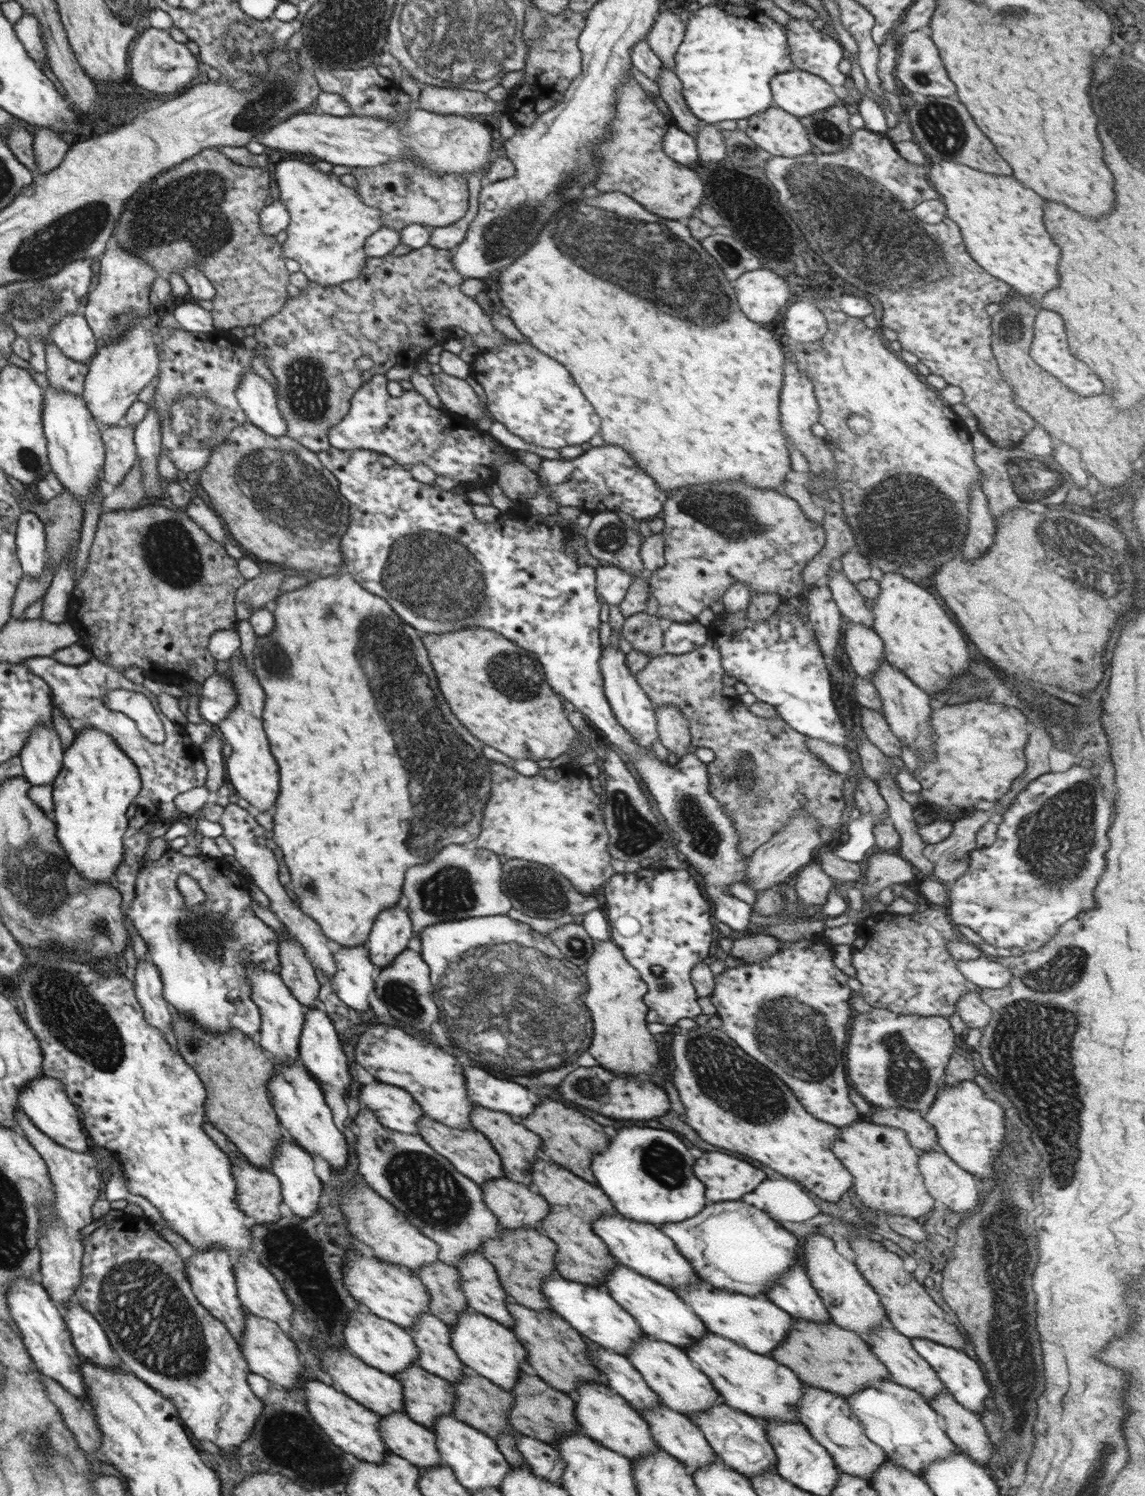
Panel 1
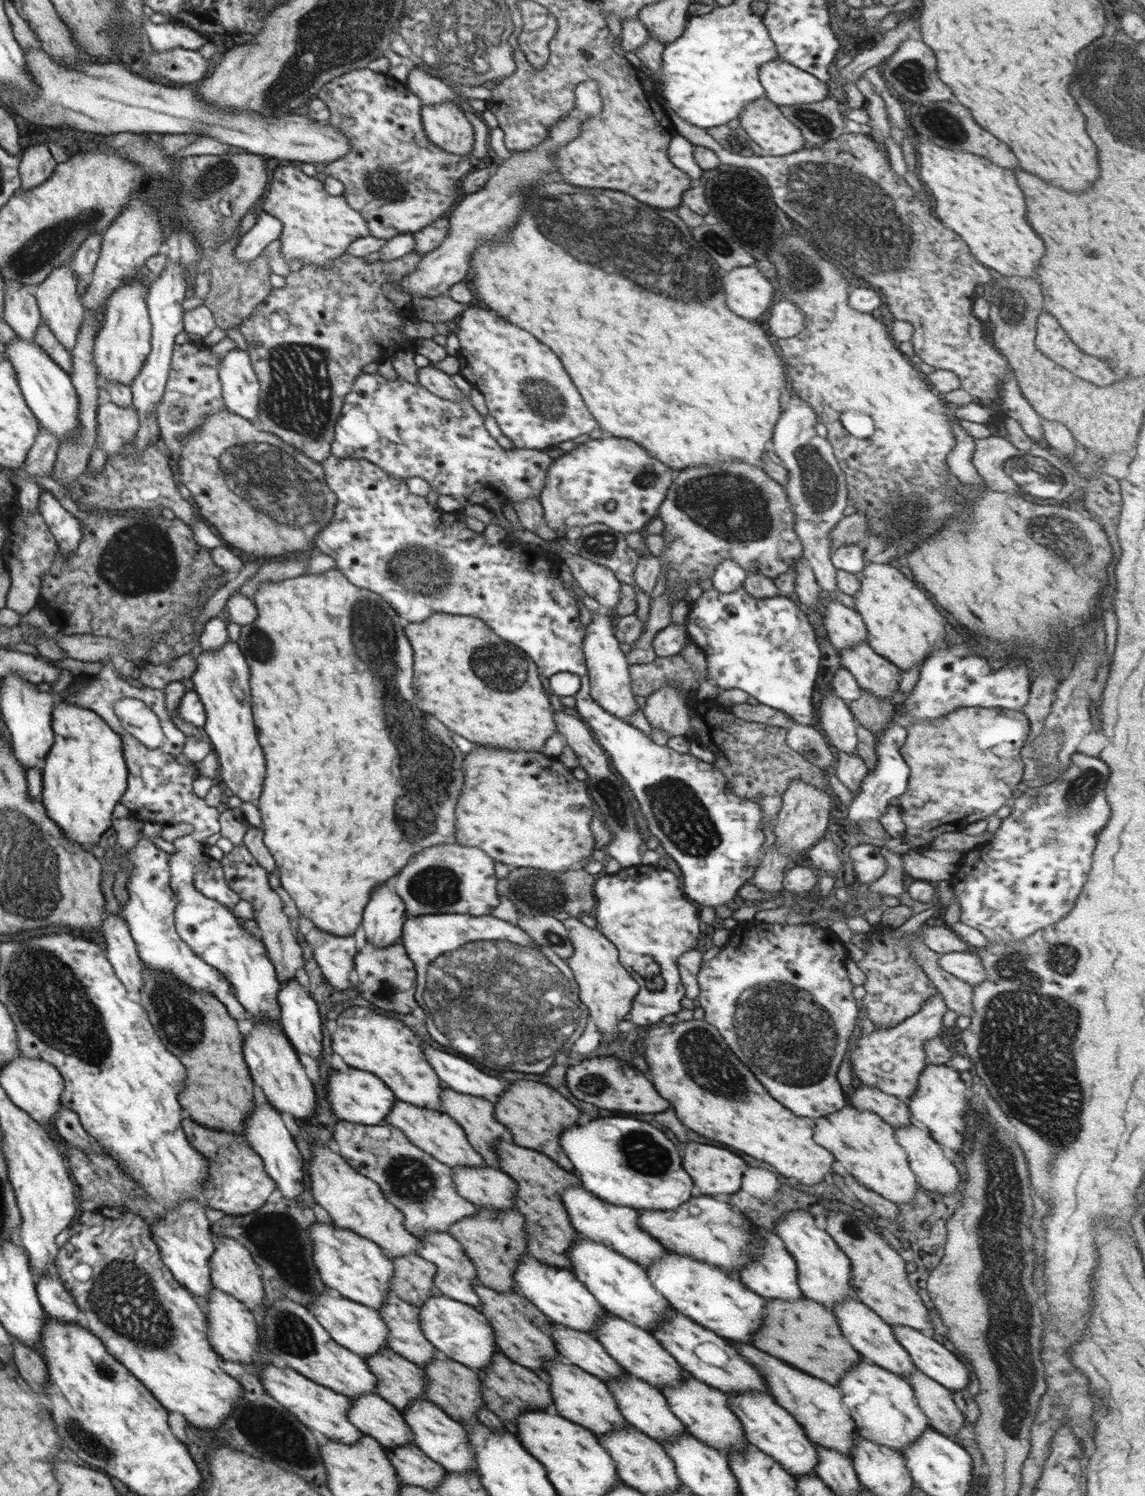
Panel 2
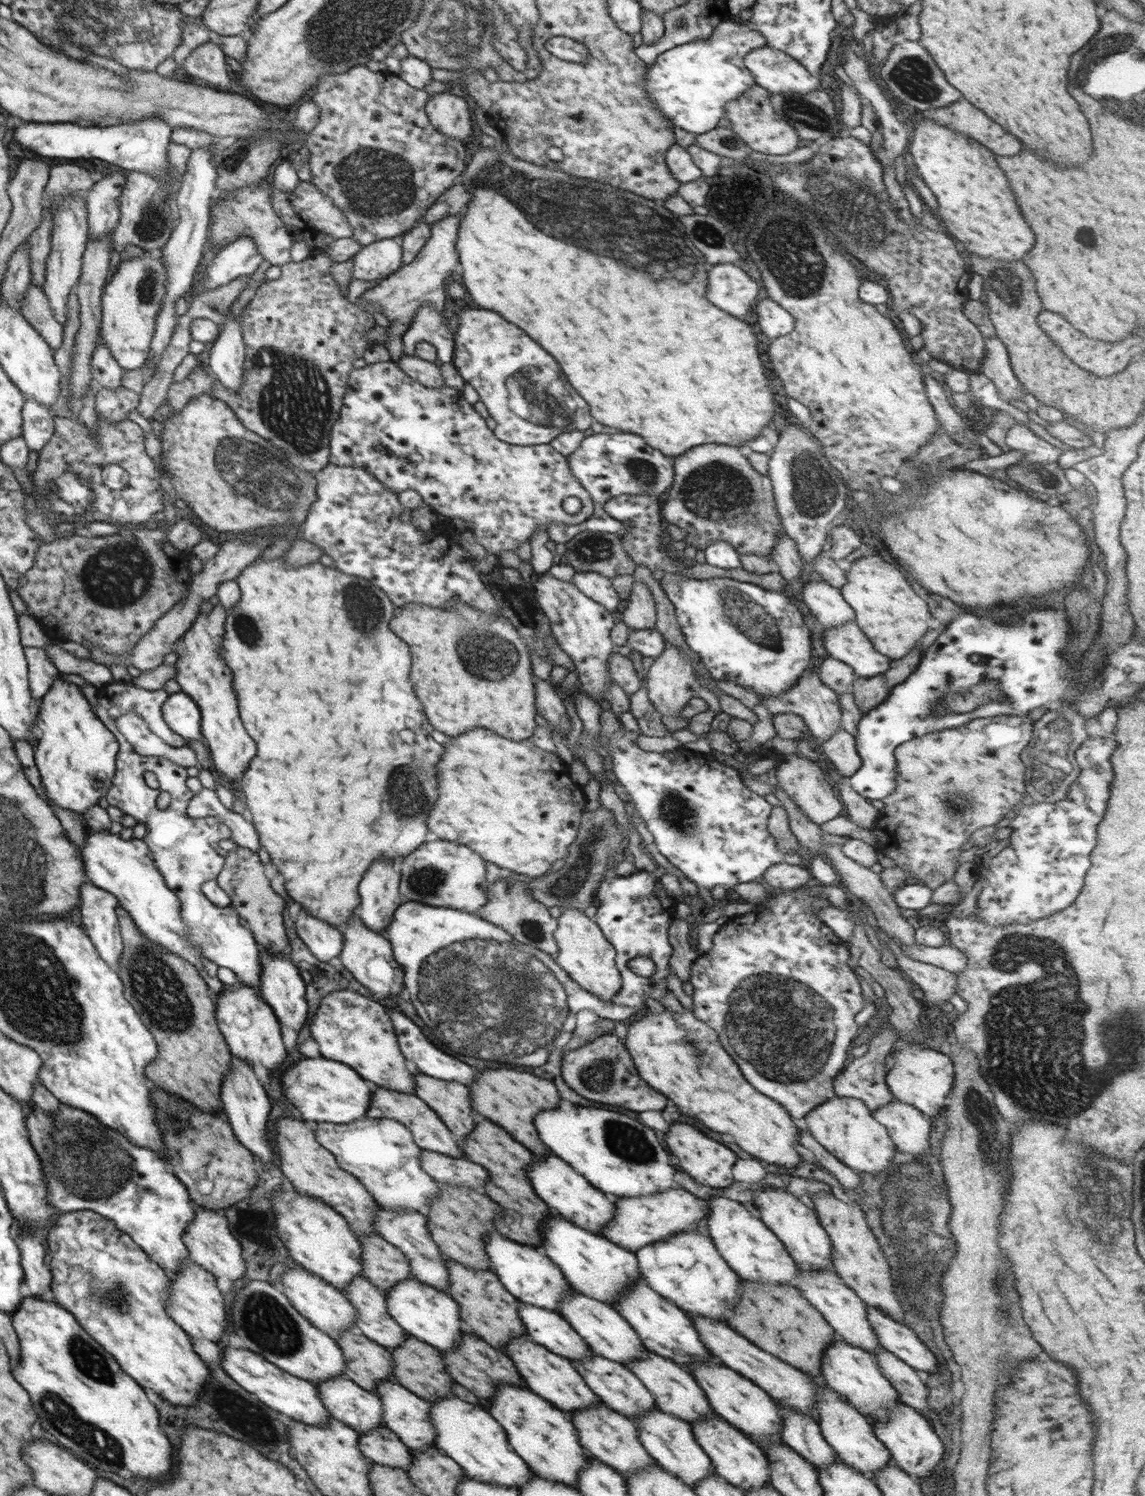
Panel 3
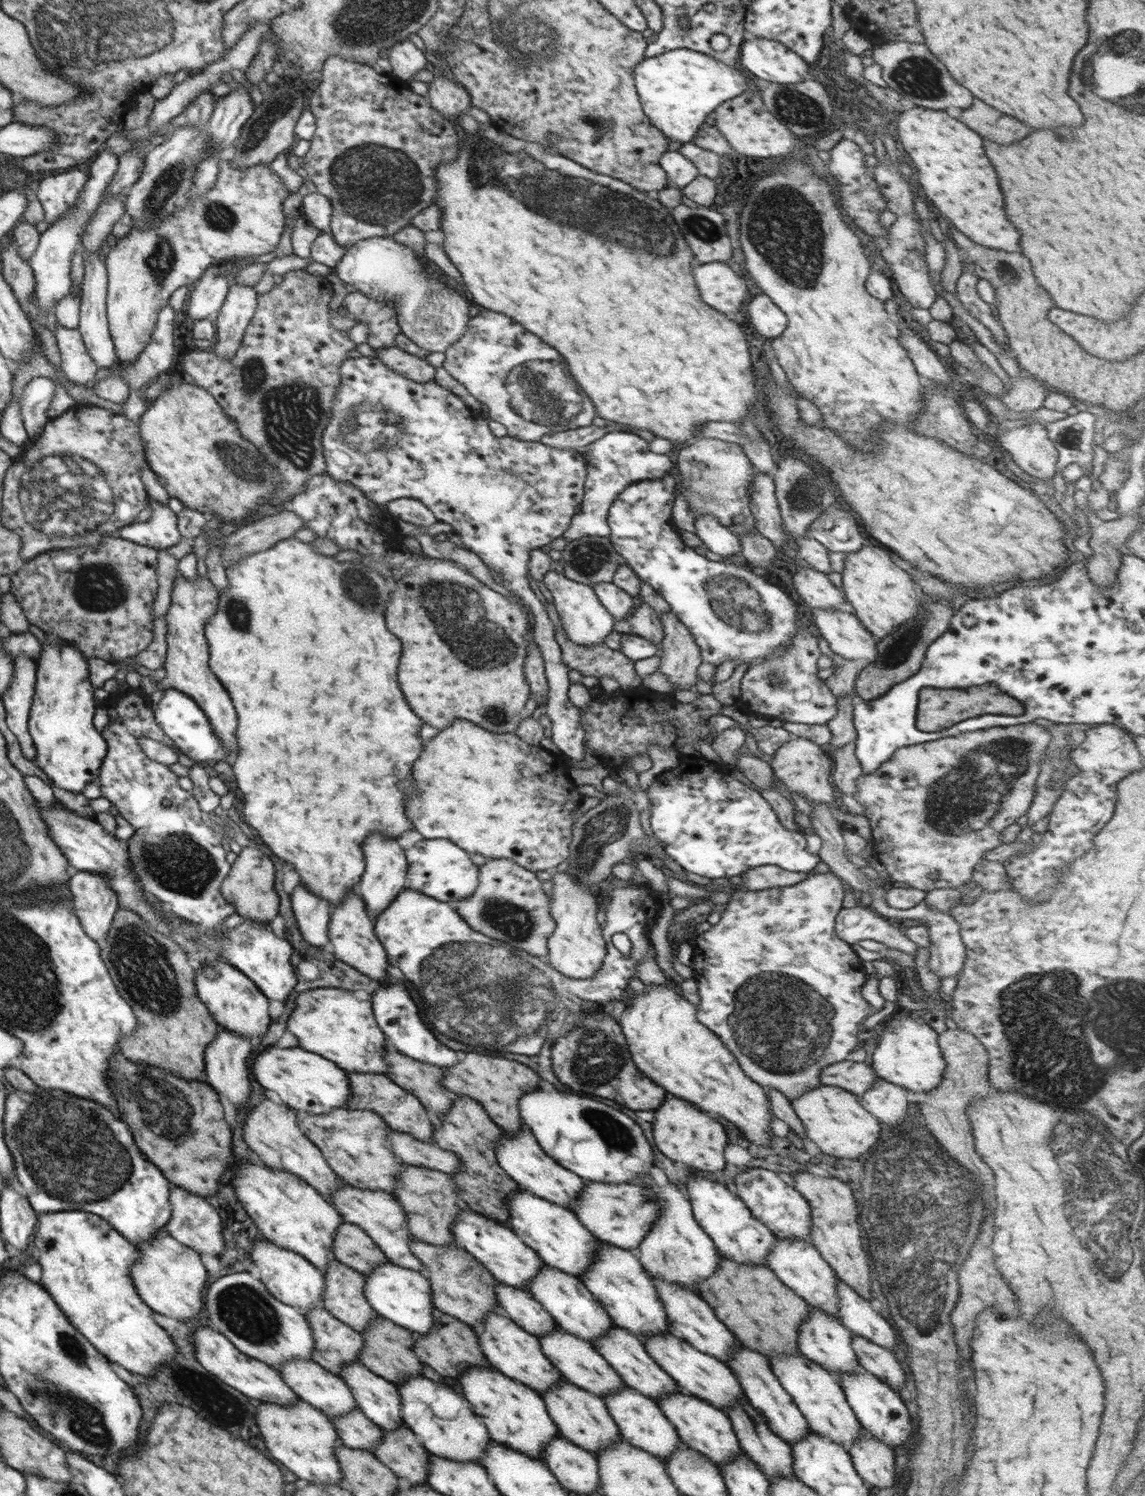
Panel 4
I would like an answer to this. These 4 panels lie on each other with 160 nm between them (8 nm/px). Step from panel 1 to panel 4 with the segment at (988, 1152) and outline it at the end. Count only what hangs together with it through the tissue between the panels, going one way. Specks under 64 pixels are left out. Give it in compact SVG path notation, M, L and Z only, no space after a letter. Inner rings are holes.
M903 1008L896 1009L886 1021L886 1024L879 1027L880 1041L872 1055L871 1066L877 1076L912 1092L934 1090L941 1083L946 1068L946 1061L939 1047L936 1031L917 1013L906 1011Z

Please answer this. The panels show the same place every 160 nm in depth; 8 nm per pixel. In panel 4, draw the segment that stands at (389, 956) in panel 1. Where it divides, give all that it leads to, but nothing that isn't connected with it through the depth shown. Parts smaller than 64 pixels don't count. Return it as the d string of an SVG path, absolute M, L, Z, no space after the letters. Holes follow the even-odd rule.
M374 832L374 836L368 836L366 844L362 844L364 858L366 858L366 872L362 874L362 880L360 880L360 884L354 886L354 890L365 902L365 908L372 919L382 914L396 898L396 895L406 888L408 864L405 850L400 847L398 841L397 838L388 838L388 836Z

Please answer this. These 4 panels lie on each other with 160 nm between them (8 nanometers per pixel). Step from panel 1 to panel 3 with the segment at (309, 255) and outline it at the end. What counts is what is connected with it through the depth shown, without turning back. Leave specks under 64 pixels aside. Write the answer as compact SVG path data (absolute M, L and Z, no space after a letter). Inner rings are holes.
M300 181L295 190L280 190L273 186L272 206L276 214L283 220L287 231L294 240L304 241L311 255L320 254L328 244L339 238L348 238L353 230L346 220L345 214L330 197L324 196L313 183Z

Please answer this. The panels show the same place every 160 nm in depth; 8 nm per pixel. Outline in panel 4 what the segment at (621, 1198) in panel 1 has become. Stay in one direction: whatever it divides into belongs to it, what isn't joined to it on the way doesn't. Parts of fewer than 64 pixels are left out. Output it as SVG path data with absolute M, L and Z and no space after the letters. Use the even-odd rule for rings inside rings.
M545 1085L532 1092L525 1092L518 1103L519 1113L524 1124L534 1133L542 1150L564 1168L594 1183L632 1183L646 1184L652 1180L650 1168L655 1166L654 1155L650 1142L644 1137L644 1132L628 1115L602 1102L593 1100L586 1094L561 1091L558 1088Z

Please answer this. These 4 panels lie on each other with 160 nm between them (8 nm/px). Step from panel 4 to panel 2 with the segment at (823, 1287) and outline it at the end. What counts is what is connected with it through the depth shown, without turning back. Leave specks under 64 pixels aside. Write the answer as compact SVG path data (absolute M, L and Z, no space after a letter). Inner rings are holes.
M857 1298L846 1299L844 1303L836 1303L832 1311L845 1339L850 1342L854 1350L862 1355L864 1360L877 1364L887 1371L892 1371L902 1378L907 1378L914 1371L918 1371L906 1349L894 1336L893 1328L862 1301Z

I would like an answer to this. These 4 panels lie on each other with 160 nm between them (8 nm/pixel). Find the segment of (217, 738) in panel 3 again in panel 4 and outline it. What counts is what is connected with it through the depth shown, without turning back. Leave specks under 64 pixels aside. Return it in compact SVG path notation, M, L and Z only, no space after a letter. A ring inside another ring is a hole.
M178 574L171 588L171 605L165 614L167 653L163 667L166 676L158 686L162 689L175 688L191 696L206 713L210 726L214 729L220 744L224 744L228 757L226 762L233 763L238 756L238 718L230 695L209 667L209 644L205 635L206 621L216 612L219 592L207 577L197 576L195 580Z

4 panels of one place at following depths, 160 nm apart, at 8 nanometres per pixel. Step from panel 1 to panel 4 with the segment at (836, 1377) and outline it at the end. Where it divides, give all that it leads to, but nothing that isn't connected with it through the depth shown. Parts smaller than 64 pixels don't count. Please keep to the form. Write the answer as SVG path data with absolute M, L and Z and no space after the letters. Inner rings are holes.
M719 1256L718 1272L698 1284L698 1295L733 1332L745 1348L770 1358L776 1354L802 1354L798 1349L799 1324L807 1317L809 1304L763 1264L738 1264Z

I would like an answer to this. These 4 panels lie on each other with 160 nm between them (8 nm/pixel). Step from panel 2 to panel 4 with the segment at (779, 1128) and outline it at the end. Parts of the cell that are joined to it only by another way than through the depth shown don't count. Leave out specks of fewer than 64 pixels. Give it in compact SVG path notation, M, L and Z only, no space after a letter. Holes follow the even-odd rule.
M648 984L641 994L630 992L627 1000L628 1006L618 1022L620 1023L630 1056L634 1058L634 1064L664 1090L676 1094L678 1098L684 1098L692 1104L696 1104L706 1114L722 1116L736 1125L746 1139L757 1145L770 1146L770 1121L776 1119L771 1112L766 1088L755 1083L738 1066L738 1059L730 1054L728 1047L697 1019L697 1006L690 1004L683 996L678 995L668 985Z

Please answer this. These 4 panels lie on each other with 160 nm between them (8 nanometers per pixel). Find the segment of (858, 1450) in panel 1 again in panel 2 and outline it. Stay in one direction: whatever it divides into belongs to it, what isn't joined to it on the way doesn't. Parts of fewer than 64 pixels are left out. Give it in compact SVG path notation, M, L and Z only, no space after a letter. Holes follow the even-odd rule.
M729 1341L730 1346L738 1350L738 1353L746 1359L752 1366L755 1366L760 1372L765 1382L767 1382L767 1390L772 1395L782 1408L785 1408L804 1428L805 1433L812 1443L824 1445L836 1452L841 1452L843 1455L851 1458L853 1455L853 1436L856 1435L855 1420L849 1413L849 1409L841 1402L841 1391L836 1385L828 1384L826 1381L820 1380L818 1377L802 1372L779 1358L766 1354L762 1350L755 1348L751 1344L740 1344L740 1342Z

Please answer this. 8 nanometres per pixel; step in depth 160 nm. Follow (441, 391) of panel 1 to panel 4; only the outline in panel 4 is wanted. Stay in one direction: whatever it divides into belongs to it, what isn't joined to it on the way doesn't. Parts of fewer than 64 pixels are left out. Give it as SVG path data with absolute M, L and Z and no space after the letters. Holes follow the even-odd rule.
M396 346L377 349L377 357L388 368L402 376L418 383L434 381L435 367L430 365L426 359L418 358L408 352L404 352Z

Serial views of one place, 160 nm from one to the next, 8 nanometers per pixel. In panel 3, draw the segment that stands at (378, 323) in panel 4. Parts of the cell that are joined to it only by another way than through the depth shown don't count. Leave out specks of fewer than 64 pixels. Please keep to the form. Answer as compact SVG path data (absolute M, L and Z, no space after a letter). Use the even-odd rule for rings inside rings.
M463 213L454 214L435 222L431 226L430 238L420 254L414 258L411 264L402 266L390 277L383 279L380 284L374 286L373 290L364 292L359 296L358 301L366 304L378 304L382 307L382 313L390 321L389 339L385 342L385 347L390 353L391 360L397 360L404 355L403 335L407 328L414 322L414 316L422 306L432 306L436 312L443 313L444 300L446 300L447 284L455 276L460 259L458 259L457 246L457 226Z

